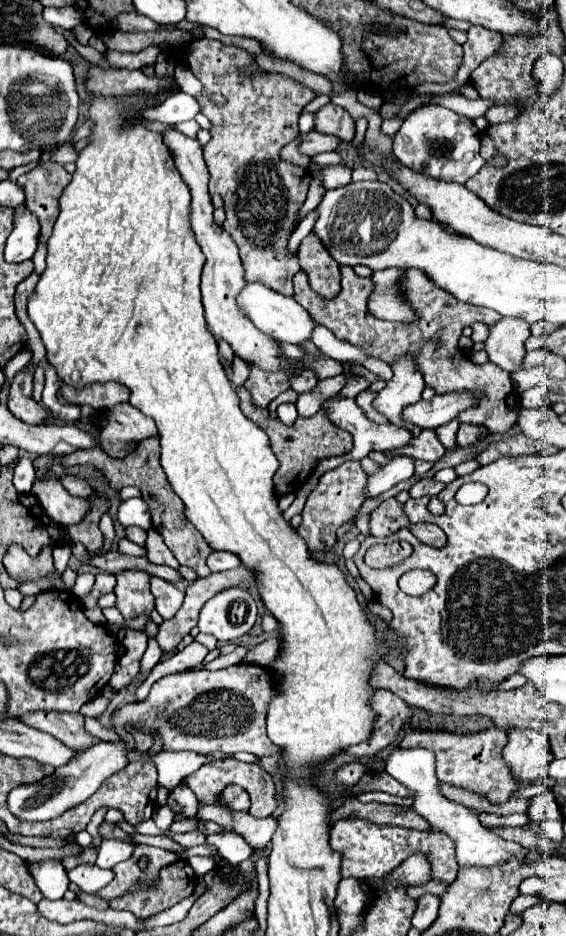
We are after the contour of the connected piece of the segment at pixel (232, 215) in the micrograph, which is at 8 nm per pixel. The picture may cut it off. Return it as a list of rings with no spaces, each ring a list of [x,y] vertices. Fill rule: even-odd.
[[[206,37],[182,47],[182,55],[186,55],[186,61],[192,73],[204,83],[204,95],[198,97],[198,103],[202,113],[212,123],[210,127],[212,139],[208,145],[202,147],[204,159],[210,171],[210,193],[216,193],[224,199],[226,221],[222,227],[226,233],[230,233],[230,237],[240,249],[246,281],[262,281],[264,285],[270,285],[270,289],[282,295],[292,295],[292,277],[300,271],[300,265],[296,263],[296,257],[286,257],[286,245],[288,245],[290,233],[294,231],[298,209],[306,201],[308,187],[310,187],[310,173],[302,167],[294,167],[282,161],[280,149],[286,143],[294,141],[294,137],[298,137],[300,111],[316,97],[316,93],[306,85],[298,83],[296,79],[282,73],[266,71],[252,77],[242,75],[240,71],[256,63],[254,55],[248,53],[246,49],[228,47],[228,45],[222,45],[220,41],[212,41]],[[214,93],[220,93],[226,99],[224,107],[216,107],[210,101],[208,95],[214,95]]]

